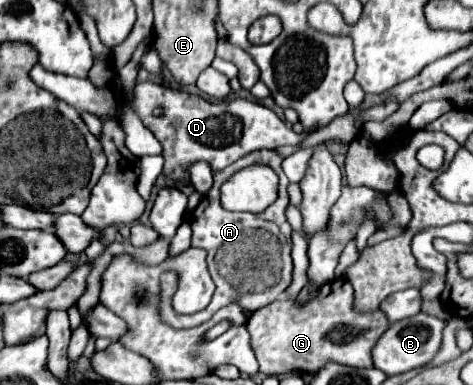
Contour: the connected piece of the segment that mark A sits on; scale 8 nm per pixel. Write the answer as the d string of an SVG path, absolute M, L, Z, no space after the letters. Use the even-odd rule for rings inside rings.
M263 148L263 150L255 150L255 152L239 158L237 162L233 162L227 168L215 172L213 188L203 196L201 204L193 212L193 220L191 220L193 240L191 240L191 246L207 250L207 266L209 266L213 282L217 284L217 290L215 290L215 296L212 297L209 306L205 310L189 314L189 316L177 314L171 306L171 296L175 294L177 278L171 272L165 272L161 276L159 316L167 326L177 328L177 330L199 326L199 324L207 322L219 308L227 306L229 302L237 302L245 310L253 312L253 310L259 310L261 306L267 306L267 304L275 302L279 298L279 294L287 290L287 286L291 284L293 262L291 262L291 226L285 218L285 210L289 206L289 194L287 194L289 180L281 170L281 162L283 162L281 154L277 154L275 150L265 150ZM251 162L269 162L273 166L273 170L281 178L281 196L275 200L275 204L271 208L267 208L261 214L225 212L219 204L219 196L217 196L219 186L231 174L235 174L243 166L249 166Z

